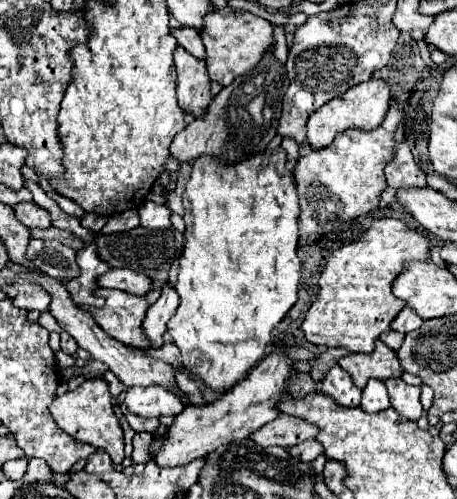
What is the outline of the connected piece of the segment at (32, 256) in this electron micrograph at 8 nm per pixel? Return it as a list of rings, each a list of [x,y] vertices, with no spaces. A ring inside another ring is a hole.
[[[30,239],[26,259],[54,279],[68,279],[70,275],[78,275],[74,251],[58,241]]]

